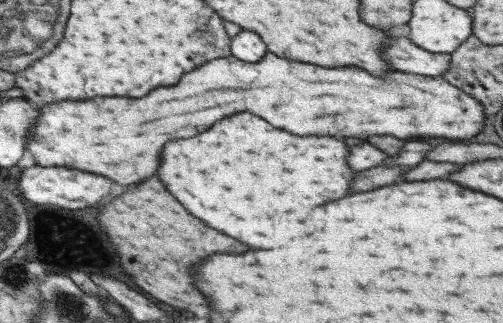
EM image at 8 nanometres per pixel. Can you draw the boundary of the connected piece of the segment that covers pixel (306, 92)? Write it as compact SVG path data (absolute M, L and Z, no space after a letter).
M270 52L264 54L264 58L260 59L260 62L244 62L234 58L232 56L226 58L218 58L218 60L210 60L198 68L194 68L192 72L184 74L174 86L170 88L154 88L150 90L144 98L92 98L92 100L84 100L84 102L54 102L54 104L48 104L44 108L40 108L40 116L38 116L38 122L34 124L34 128L30 130L30 138L26 142L26 150L34 156L36 164L38 166L70 166L70 168L78 168L78 170L86 170L90 174L100 174L100 176L106 176L122 186L128 186L128 184L134 184L134 182L142 182L142 178L150 178L156 168L158 168L158 156L160 156L160 150L162 150L162 144L166 144L168 140L174 140L174 138L190 138L198 132L204 132L212 126L212 122L218 122L220 118L226 118L230 114L236 114L236 112L250 112L254 116L260 116L264 118L268 124L276 126L276 128L282 128L290 134L298 134L298 136L310 136L310 134L318 134L318 136L376 136L376 134L390 134L394 138L408 138L410 136L442 136L442 138L470 138L470 136L476 136L482 126L484 126L484 112L482 112L482 105L474 98L470 98L468 94L462 92L459 88L448 84L446 80L442 78L422 78L422 76L416 76L416 74L402 74L402 72L392 72L392 74L386 74L384 80L380 78L374 78L370 76L368 72L360 70L360 68L354 68L354 66L348 66L348 68L320 68L320 66L312 66L312 64L302 64L302 62L292 62L292 60L286 60L286 58L278 58Z

